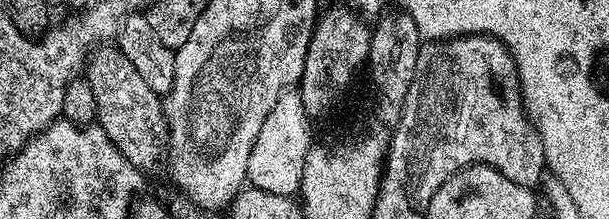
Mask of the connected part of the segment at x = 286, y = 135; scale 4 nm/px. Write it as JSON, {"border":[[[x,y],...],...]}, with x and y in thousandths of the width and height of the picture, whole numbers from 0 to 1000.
{"border":[[[483,411],[465,420],[453,484],[447,484],[440,539],[433,539],[433,575],[427,575],[420,648],[414,648],[414,703],[407,703],[406,826],[419,858],[440,868],[440,886],[481,900],[496,854],[499,740],[512,671],[509,566],[512,548],[502,525],[494,434]]]}

